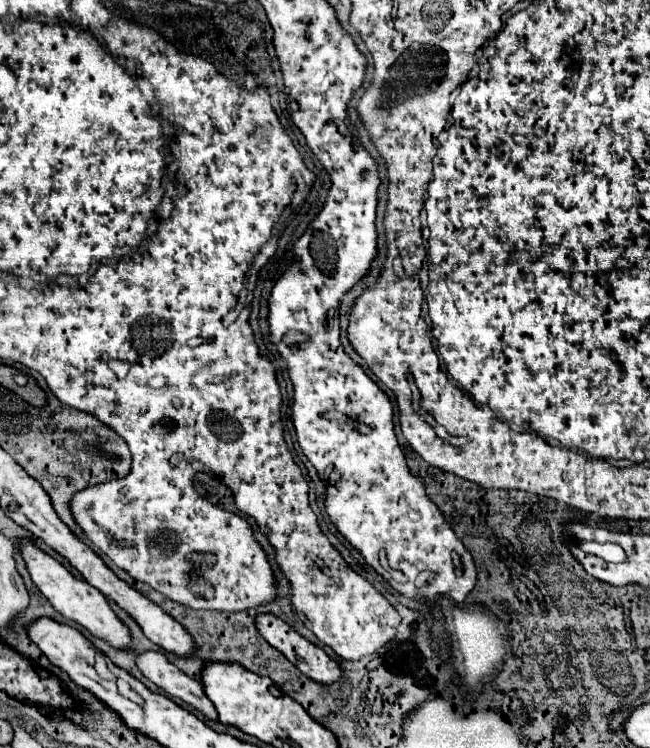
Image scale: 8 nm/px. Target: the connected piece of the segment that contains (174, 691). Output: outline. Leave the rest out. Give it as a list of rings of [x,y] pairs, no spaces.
[[[144,652],[136,658],[136,666],[158,688],[166,690],[174,698],[180,698],[188,706],[200,710],[208,720],[218,722],[218,712],[214,710],[214,704],[206,696],[204,686],[198,680],[194,680],[194,678],[186,676],[184,672],[180,672],[174,664],[170,664],[166,660],[164,654]]]

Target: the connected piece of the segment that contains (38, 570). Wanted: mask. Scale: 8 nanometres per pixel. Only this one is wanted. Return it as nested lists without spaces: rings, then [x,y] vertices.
[[[22,540],[22,556],[26,560],[28,572],[34,580],[34,584],[40,588],[40,592],[50,600],[50,604],[68,620],[80,624],[86,628],[92,636],[108,642],[116,650],[132,650],[132,638],[130,638],[130,628],[114,614],[106,598],[90,584],[86,584],[80,578],[74,578],[62,564],[58,564],[54,558],[38,550],[30,540]]]

